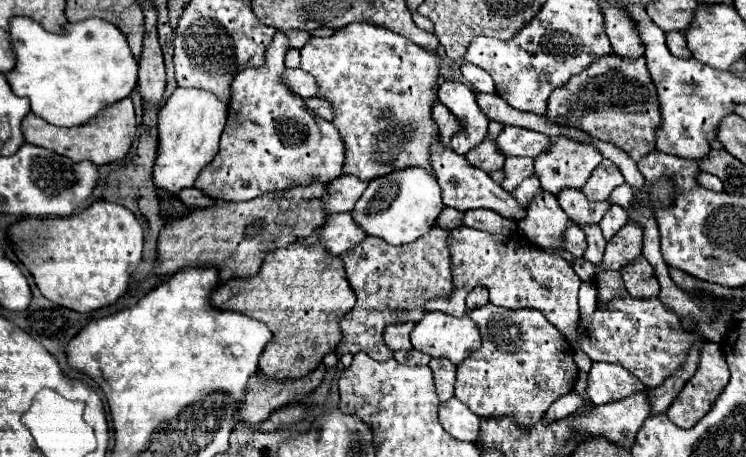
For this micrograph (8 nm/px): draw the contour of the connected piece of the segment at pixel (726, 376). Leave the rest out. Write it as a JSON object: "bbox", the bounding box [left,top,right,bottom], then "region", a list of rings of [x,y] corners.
{"bbox":[666,341,730,429],"region":[[[706,341],[704,347],[702,347],[702,359],[700,359],[698,371],[684,385],[684,389],[680,391],[680,395],[676,397],[676,401],[666,411],[668,417],[670,417],[670,421],[676,423],[678,427],[684,427],[684,429],[690,429],[692,425],[696,425],[712,409],[714,401],[720,397],[720,393],[724,391],[724,387],[728,385],[728,381],[730,381],[730,371],[726,367],[726,359],[724,359],[724,353],[722,353],[720,345]]]}

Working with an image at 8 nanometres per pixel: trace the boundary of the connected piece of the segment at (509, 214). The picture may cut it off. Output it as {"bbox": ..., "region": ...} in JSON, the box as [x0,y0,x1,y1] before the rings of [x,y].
{"bbox":[430,141,526,221],"region":[[[432,141],[430,159],[432,159],[434,171],[438,173],[438,183],[442,187],[442,199],[444,199],[446,207],[454,207],[458,211],[486,207],[486,209],[492,209],[506,219],[516,219],[516,221],[520,221],[526,215],[526,209],[522,209],[516,203],[516,199],[512,199],[510,193],[506,193],[502,187],[498,187],[484,171],[480,171],[478,167],[472,167],[464,155],[458,155],[450,147],[446,147],[444,143]]]}

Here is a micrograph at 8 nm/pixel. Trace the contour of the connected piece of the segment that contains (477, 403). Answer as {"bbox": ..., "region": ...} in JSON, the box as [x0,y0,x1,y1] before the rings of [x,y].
{"bbox":[456,303,578,427],"region":[[[486,303],[470,317],[480,329],[482,347],[458,365],[456,397],[478,417],[512,417],[518,427],[536,425],[556,399],[572,391],[578,377],[574,349],[536,309],[510,311]]]}

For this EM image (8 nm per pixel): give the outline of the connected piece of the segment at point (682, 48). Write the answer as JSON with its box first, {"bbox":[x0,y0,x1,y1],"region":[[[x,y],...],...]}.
{"bbox":[666,31,692,59],"region":[[[670,31],[666,33],[666,45],[670,49],[672,55],[680,57],[680,59],[690,59],[692,53],[686,47],[686,33],[684,31]]]}

